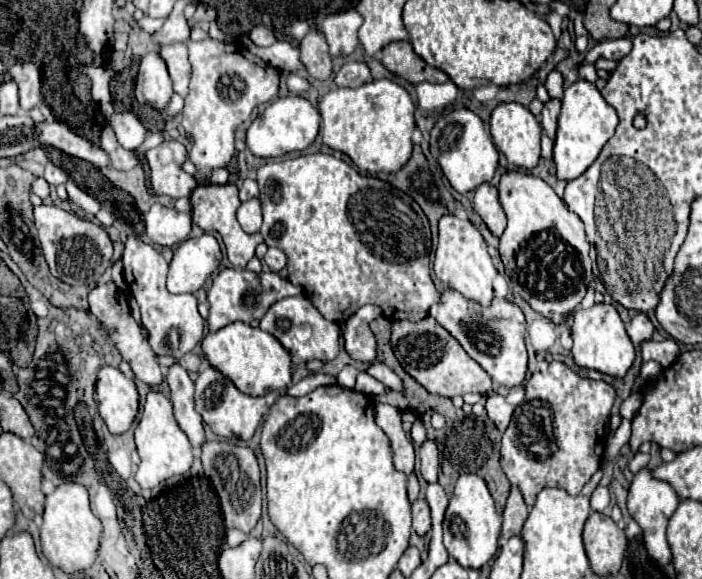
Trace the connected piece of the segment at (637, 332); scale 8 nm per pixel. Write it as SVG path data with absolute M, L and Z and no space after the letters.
M637 313L631 321L631 325L627 327L627 333L629 333L629 337L635 345L639 345L643 341L649 341L653 331L655 331L655 327L653 327L653 323L649 321L649 317L645 313Z

